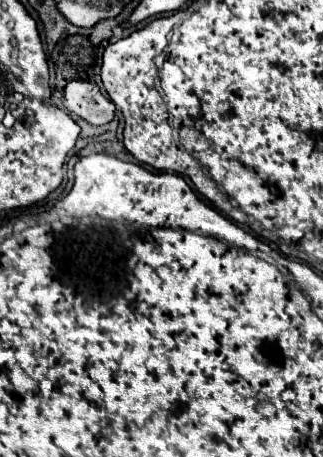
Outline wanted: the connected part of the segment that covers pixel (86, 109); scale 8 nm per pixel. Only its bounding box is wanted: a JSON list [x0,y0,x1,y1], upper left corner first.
[63,80,115,124]

